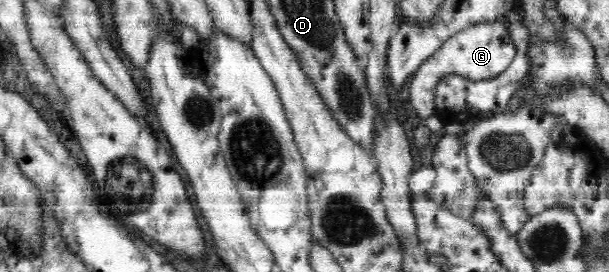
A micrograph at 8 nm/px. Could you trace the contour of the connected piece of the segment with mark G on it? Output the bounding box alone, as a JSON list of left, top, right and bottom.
[410,19,516,118]

